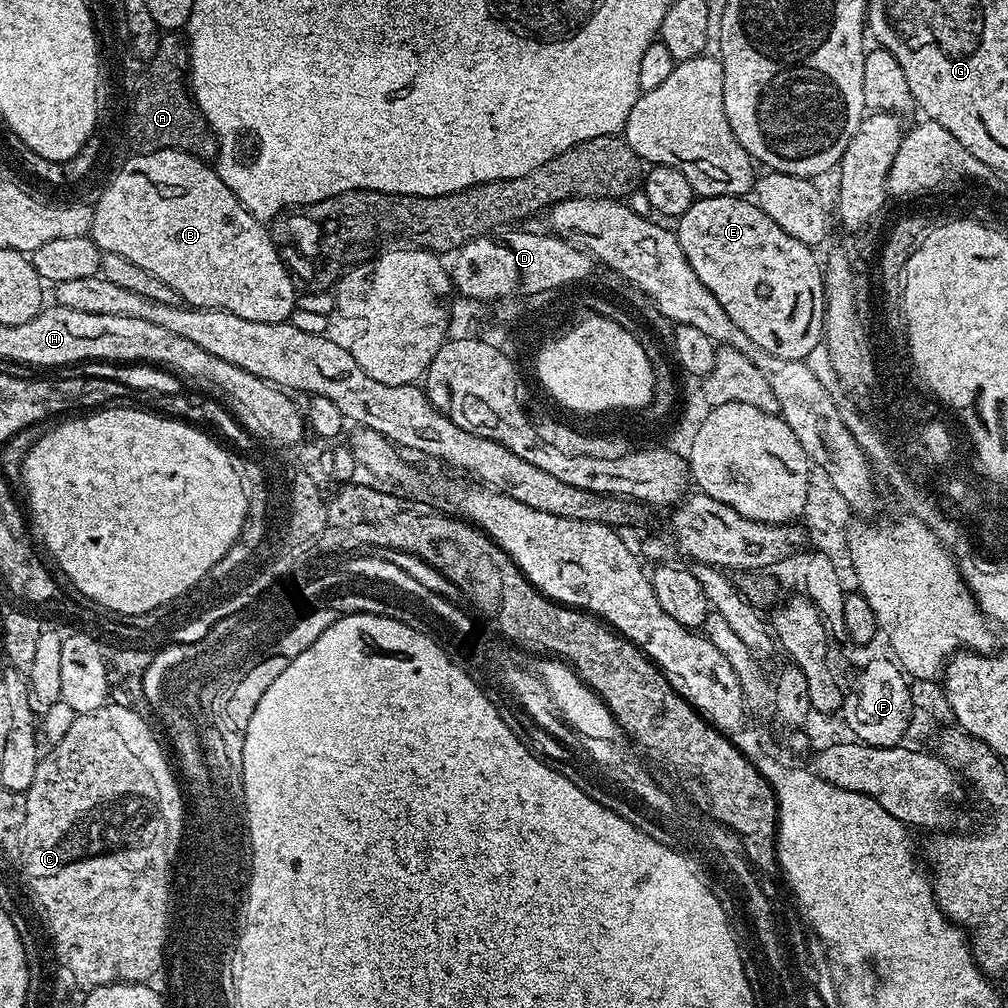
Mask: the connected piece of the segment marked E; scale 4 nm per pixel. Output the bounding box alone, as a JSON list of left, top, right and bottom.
[674,196,824,361]

